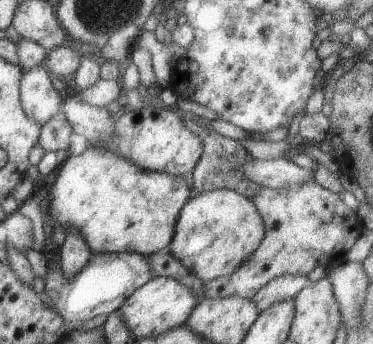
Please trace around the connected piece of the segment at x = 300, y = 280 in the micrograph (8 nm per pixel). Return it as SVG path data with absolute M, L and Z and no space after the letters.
M282 275L272 279L270 283L266 283L252 301L256 303L258 313L266 311L268 307L282 303L286 299L294 299L295 295L309 282L306 275Z

